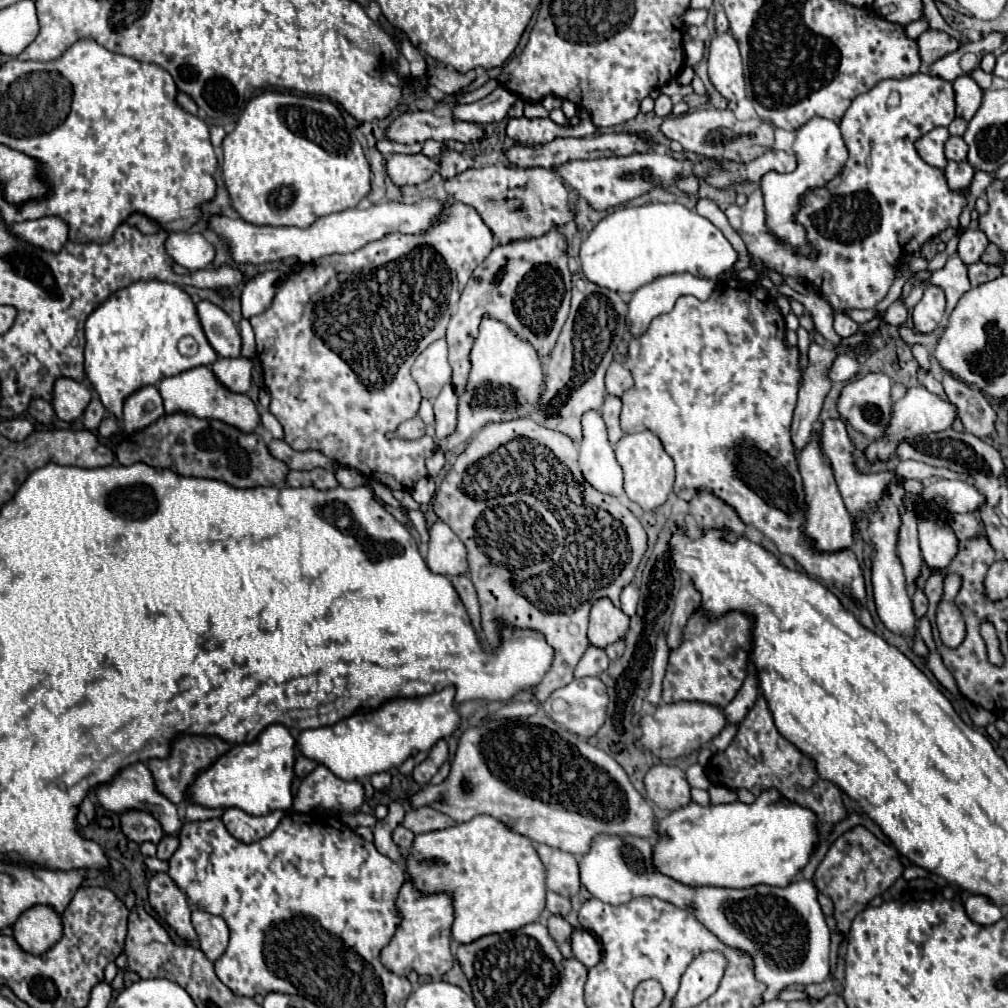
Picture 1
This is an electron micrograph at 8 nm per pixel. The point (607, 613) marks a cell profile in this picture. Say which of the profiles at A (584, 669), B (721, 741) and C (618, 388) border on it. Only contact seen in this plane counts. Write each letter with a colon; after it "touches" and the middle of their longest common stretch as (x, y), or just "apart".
A: touches (597, 645)
B: apart
C: apart

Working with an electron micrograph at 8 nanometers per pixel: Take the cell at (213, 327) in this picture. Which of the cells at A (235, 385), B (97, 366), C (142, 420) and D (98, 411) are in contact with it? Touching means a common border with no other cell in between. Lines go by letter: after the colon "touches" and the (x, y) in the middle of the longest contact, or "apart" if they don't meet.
A: touches (229, 357)
B: touches (203, 331)
C: apart
D: apart

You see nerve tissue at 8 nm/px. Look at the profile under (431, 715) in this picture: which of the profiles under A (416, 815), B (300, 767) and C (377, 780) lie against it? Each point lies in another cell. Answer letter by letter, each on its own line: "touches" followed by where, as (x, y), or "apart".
A: apart
B: touches (307, 757)
C: touches (377, 773)

